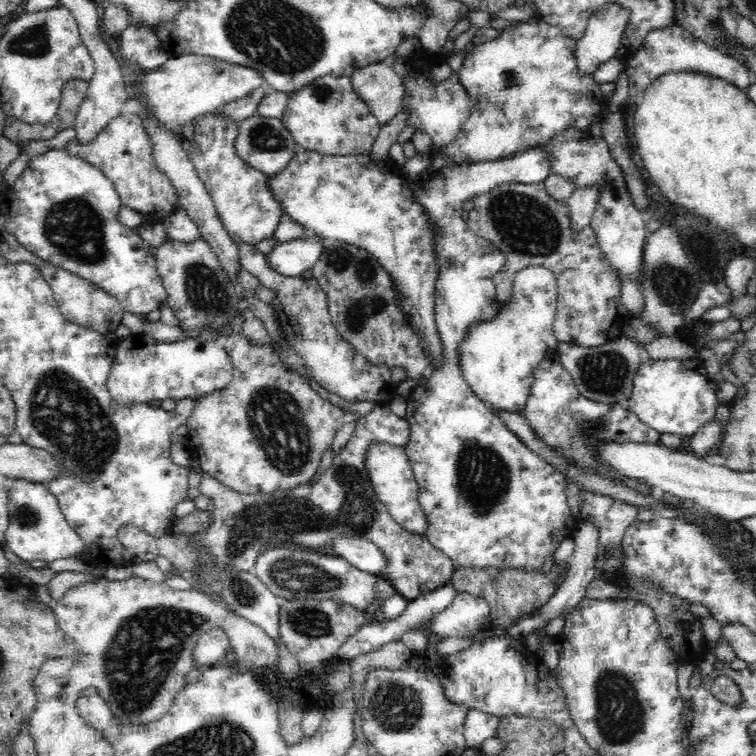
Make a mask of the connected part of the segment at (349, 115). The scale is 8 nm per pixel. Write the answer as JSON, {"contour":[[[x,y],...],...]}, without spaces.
{"contour":[[[320,76],[308,86],[291,93],[282,125],[292,133],[302,149],[323,155],[368,155],[381,125],[356,94],[348,76]]]}

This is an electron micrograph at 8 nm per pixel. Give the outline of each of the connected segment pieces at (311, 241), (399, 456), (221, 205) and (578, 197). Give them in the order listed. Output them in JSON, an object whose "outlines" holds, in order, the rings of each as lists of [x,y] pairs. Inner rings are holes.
{"outlines":[[[[313,236],[276,243],[274,250],[267,255],[270,267],[280,275],[301,276],[310,270],[325,252],[322,239]]],[[[372,441],[364,454],[367,475],[380,502],[386,505],[391,518],[406,531],[425,535],[429,529],[429,516],[422,508],[419,487],[415,480],[413,464],[403,445],[391,445],[386,441]]],[[[213,111],[180,126],[180,139],[198,177],[206,185],[226,231],[237,242],[256,245],[261,240],[273,238],[285,209],[274,196],[269,175],[256,170],[238,156],[233,144],[240,128],[240,122]]],[[[598,185],[575,189],[567,198],[573,230],[581,229],[583,225],[591,225],[592,214],[594,214],[598,198],[600,198]]]]}

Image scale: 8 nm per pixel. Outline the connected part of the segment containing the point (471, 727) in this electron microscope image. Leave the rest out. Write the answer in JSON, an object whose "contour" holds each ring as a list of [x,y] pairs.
{"contour":[[[470,709],[464,720],[466,748],[480,748],[484,740],[495,737],[498,724],[499,716]]]}

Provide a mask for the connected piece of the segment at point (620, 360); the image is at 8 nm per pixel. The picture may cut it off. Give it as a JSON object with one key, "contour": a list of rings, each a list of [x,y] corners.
{"contour":[[[624,334],[595,348],[582,347],[562,341],[557,341],[554,348],[566,371],[573,376],[574,384],[582,396],[595,401],[617,402],[626,409],[629,409],[627,400],[631,395],[635,372],[643,360],[640,350],[641,346]]]}

